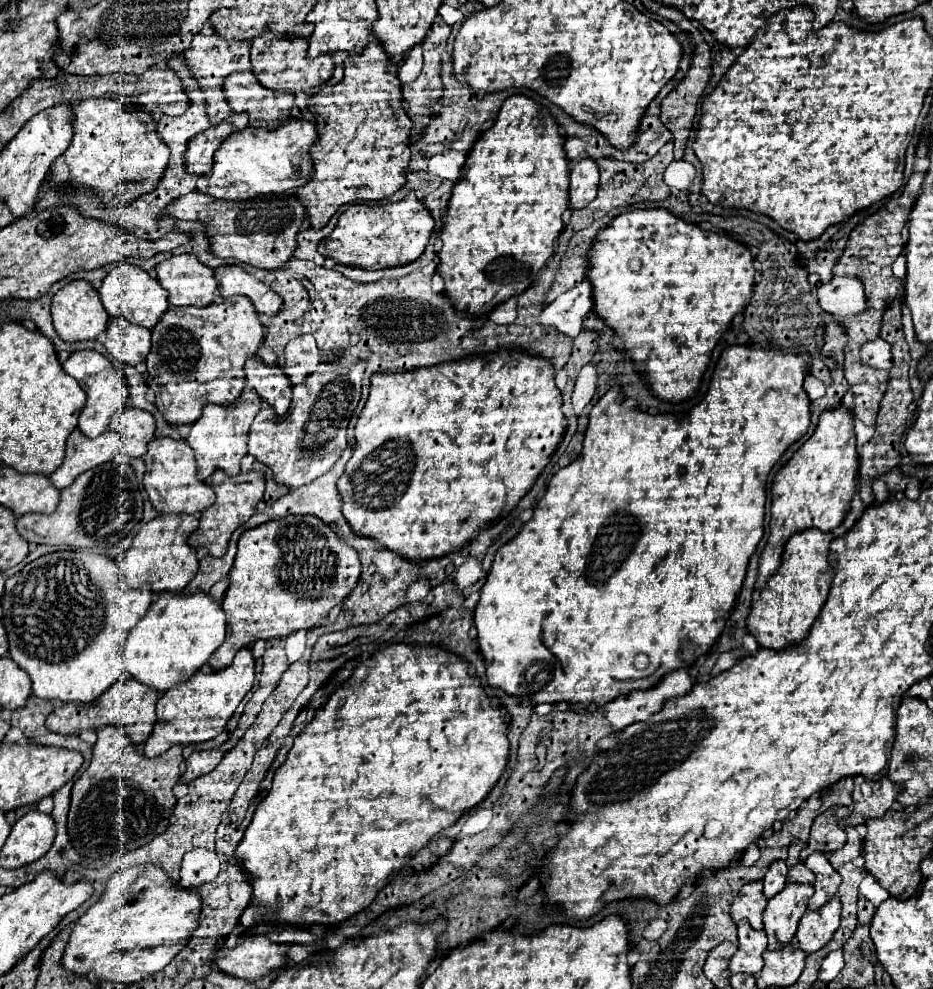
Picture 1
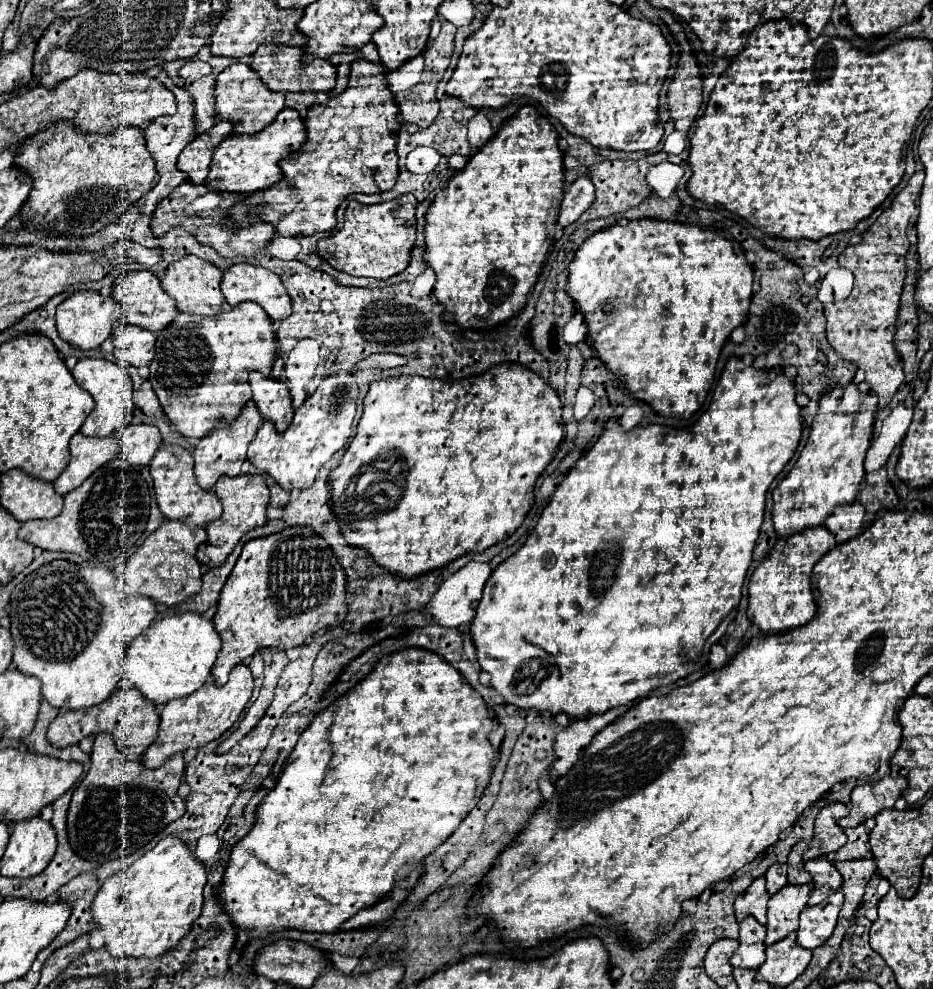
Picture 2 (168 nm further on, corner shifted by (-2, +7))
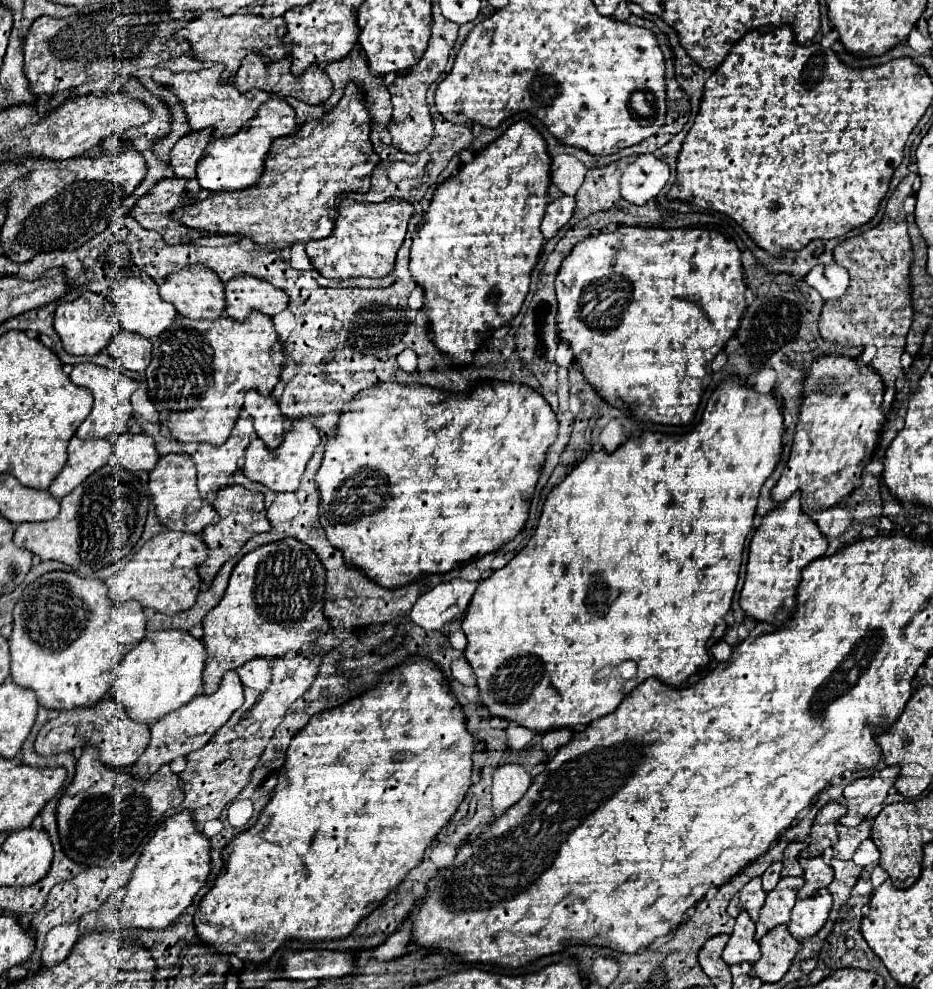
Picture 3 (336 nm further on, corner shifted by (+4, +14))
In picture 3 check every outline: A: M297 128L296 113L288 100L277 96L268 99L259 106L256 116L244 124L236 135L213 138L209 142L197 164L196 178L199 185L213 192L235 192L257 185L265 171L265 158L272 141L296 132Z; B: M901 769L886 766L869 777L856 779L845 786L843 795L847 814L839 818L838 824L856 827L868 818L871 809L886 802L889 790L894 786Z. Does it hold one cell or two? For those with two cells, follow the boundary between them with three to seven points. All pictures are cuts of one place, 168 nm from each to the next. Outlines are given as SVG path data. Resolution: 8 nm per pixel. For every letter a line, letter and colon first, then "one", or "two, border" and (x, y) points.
A: one
B: one

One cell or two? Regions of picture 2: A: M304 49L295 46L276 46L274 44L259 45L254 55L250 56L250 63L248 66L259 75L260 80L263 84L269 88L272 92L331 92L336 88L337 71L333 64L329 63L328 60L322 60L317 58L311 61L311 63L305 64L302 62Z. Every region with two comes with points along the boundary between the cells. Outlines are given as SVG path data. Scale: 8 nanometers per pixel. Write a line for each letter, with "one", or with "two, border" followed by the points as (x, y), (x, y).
A: one

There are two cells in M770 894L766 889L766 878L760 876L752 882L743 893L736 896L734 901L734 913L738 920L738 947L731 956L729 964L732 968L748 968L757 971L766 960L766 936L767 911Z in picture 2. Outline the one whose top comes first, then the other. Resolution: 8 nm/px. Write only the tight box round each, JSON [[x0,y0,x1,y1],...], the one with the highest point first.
[[734,876,770,925],[731,916,766,971]]

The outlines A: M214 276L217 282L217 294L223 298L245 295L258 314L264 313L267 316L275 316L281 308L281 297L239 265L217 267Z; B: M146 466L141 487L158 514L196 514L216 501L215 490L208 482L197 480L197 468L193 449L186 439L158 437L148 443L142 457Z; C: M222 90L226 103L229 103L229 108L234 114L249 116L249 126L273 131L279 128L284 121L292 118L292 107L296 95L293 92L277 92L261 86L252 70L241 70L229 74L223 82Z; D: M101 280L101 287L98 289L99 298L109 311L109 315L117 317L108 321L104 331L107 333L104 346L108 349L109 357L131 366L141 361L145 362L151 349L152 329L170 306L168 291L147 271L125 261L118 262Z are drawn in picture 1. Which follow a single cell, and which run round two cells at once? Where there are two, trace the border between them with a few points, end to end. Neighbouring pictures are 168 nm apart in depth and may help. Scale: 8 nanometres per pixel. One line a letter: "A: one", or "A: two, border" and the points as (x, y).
A: one
B: one
C: one
D: two, border (117, 318), (126, 318), (134, 324), (146, 326), (151, 330)

